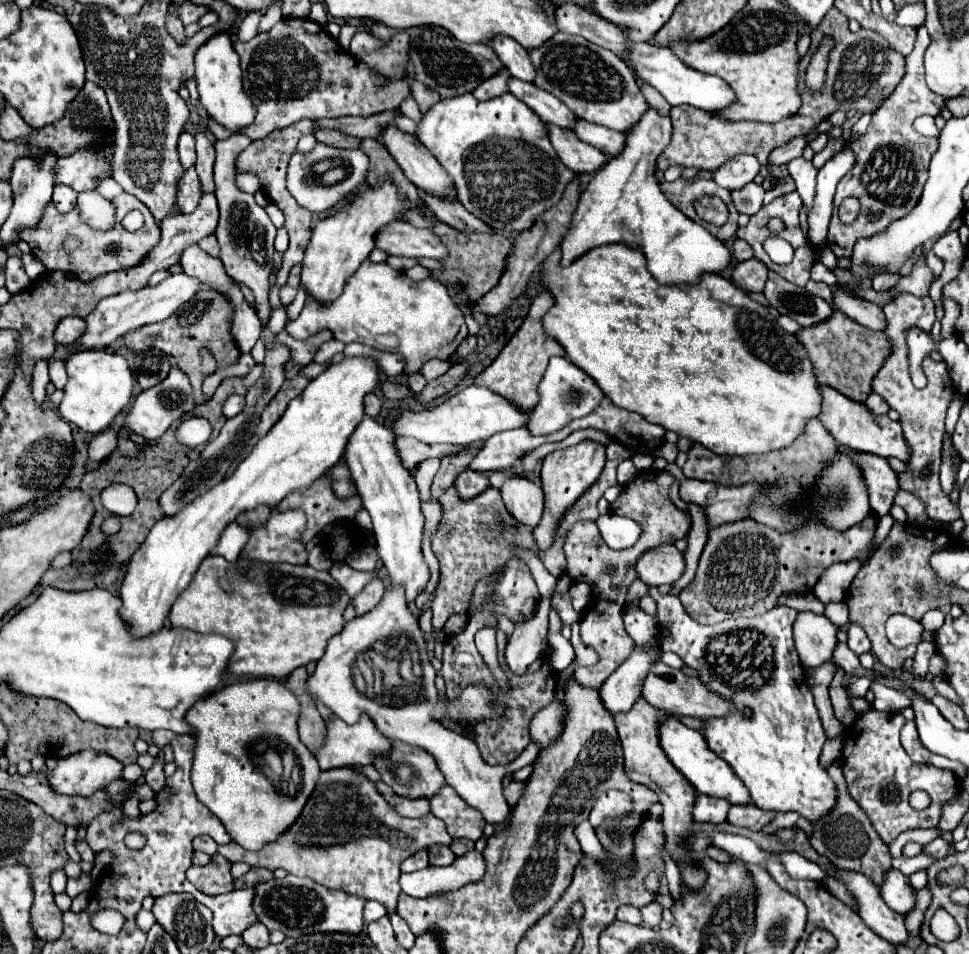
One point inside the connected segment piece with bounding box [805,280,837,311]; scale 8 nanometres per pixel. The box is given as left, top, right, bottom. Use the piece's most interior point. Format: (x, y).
(819, 289)

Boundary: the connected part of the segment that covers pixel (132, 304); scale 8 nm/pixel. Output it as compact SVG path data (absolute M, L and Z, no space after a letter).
M177 273L177 275L167 277L165 281L161 281L155 287L145 287L139 291L123 291L123 293L117 293L111 297L105 297L93 309L93 313L87 315L87 319L85 319L87 331L79 337L77 347L57 347L57 351L51 359L67 359L79 347L81 349L105 349L113 341L117 341L119 337L123 337L125 333L129 333L133 329L139 329L139 327L149 325L149 323L159 323L159 321L167 319L169 315L173 315L179 305L187 303L195 295L199 285L201 285L201 281L197 281L195 277L189 277L185 273Z

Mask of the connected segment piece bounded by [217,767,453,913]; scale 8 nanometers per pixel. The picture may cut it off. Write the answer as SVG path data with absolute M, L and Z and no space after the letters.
M331 769L323 771L319 783L309 797L301 817L295 825L283 833L275 843L265 845L253 853L237 843L227 843L217 849L227 861L243 861L251 867L265 869L287 869L295 877L309 877L327 889L339 889L349 895L375 899L387 907L389 913L397 909L399 889L399 865L405 857L431 845L451 845L451 837L445 823L433 813L421 819L401 817L377 791L375 783L369 781L357 769Z

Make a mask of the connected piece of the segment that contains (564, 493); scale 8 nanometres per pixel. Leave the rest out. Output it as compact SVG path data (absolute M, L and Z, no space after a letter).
M589 439L577 443L569 449L553 451L543 459L543 465L541 465L541 483L543 485L541 485L541 489L545 495L545 505L543 505L543 517L533 531L535 541L541 549L547 549L553 543L553 537L557 531L557 521L563 517L567 507L571 507L577 501L577 497L599 479L603 465L605 465L605 445L601 445L597 441L589 441Z

